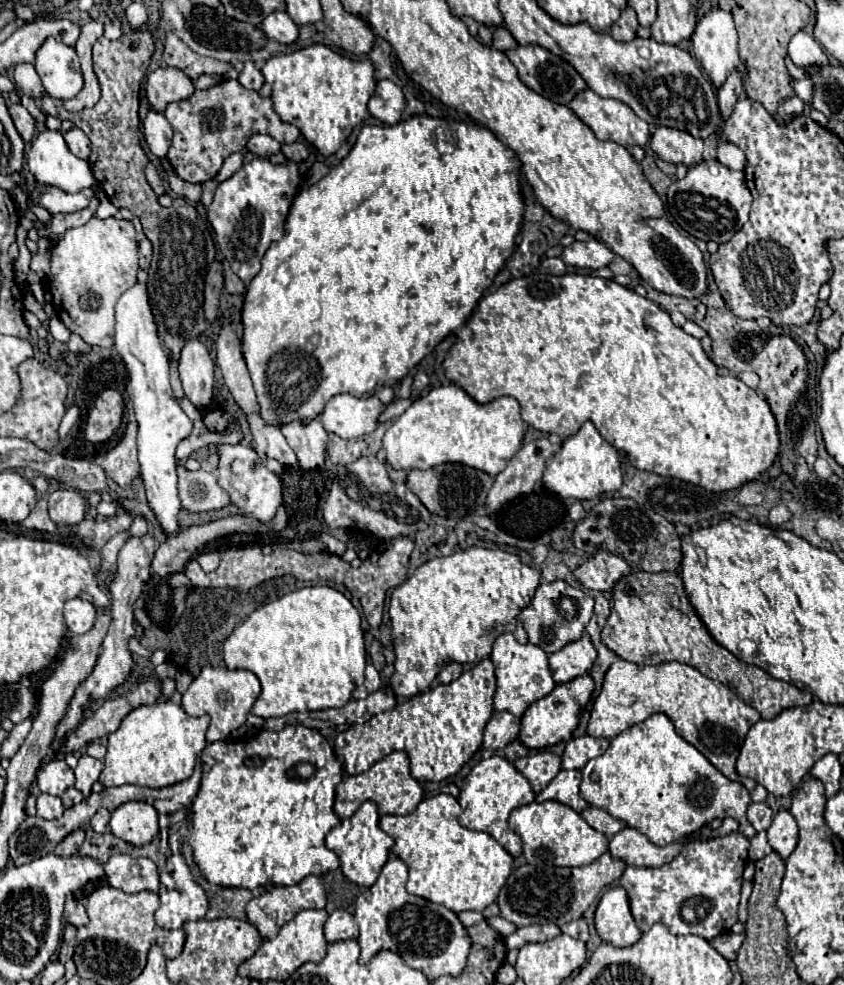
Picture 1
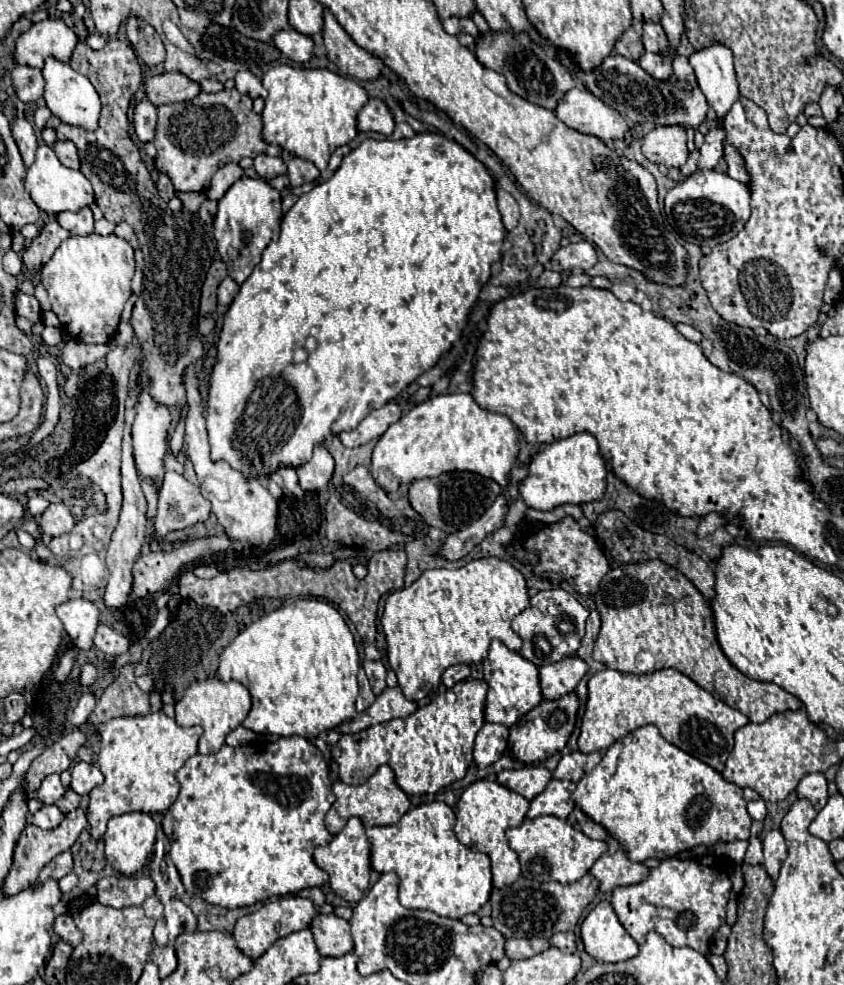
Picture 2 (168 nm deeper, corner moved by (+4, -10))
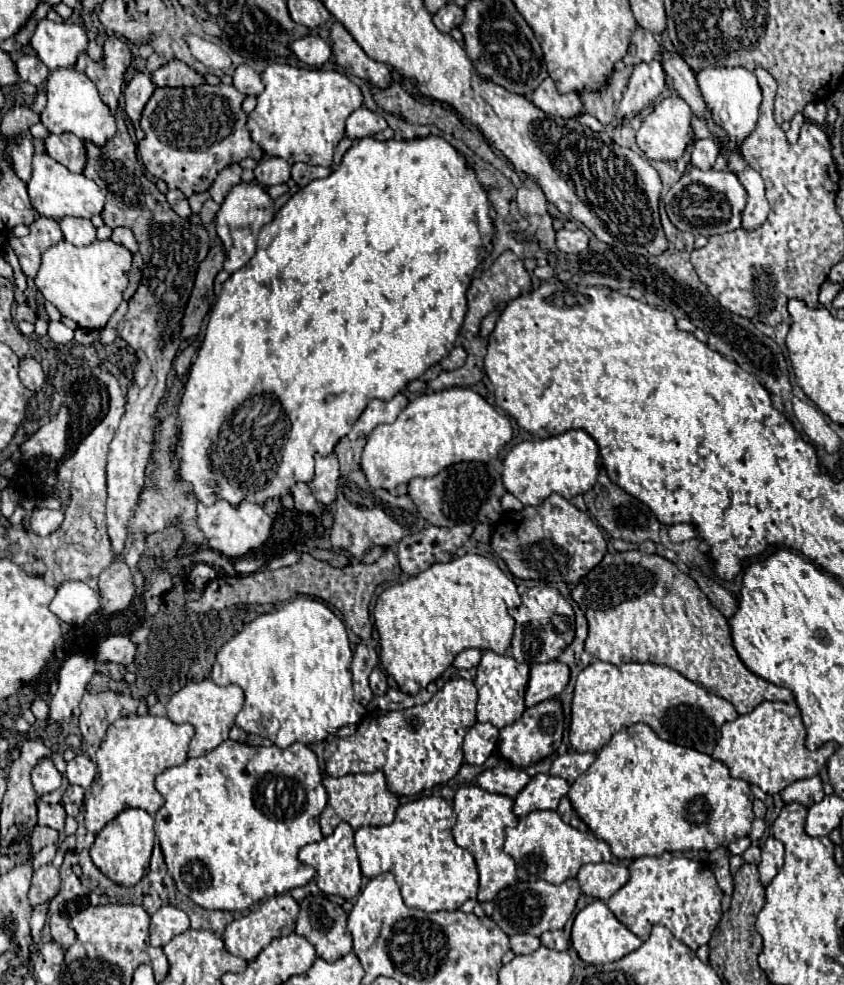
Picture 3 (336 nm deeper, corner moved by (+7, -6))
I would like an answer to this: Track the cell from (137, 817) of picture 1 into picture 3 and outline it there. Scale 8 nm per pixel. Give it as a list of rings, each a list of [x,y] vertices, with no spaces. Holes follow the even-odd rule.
[[[142,809],[120,811],[98,835],[90,849],[94,865],[120,885],[134,885],[148,871],[154,847],[154,817]]]

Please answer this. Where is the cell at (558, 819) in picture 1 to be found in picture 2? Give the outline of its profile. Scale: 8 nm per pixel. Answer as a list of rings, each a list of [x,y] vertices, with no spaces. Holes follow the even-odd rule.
[[[543,815],[537,819],[525,819],[519,827],[507,831],[511,849],[519,855],[521,875],[537,881],[557,881],[557,883],[575,883],[581,879],[591,865],[607,851],[605,841],[593,841],[581,831],[573,829],[565,819]]]

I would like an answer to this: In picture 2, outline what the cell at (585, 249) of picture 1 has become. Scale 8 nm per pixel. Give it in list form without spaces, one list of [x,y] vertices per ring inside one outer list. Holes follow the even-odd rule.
[[[579,241],[579,243],[569,243],[567,247],[561,247],[557,251],[557,261],[561,263],[561,267],[565,271],[587,271],[589,267],[593,267],[597,263],[597,253],[595,247],[587,241]]]

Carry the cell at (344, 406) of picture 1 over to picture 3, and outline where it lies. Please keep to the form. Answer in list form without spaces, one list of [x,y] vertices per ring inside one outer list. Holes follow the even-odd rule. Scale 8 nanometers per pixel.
[[[398,393],[394,395],[390,401],[382,401],[382,399],[372,399],[366,407],[366,411],[360,415],[360,419],[354,423],[352,431],[348,433],[348,439],[358,439],[360,435],[370,435],[374,431],[374,427],[378,427],[380,423],[392,423],[398,413],[406,407],[408,399]]]

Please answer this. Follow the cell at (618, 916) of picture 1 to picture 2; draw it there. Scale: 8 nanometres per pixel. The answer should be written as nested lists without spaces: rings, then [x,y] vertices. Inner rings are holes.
[[[601,901],[581,925],[585,951],[599,963],[619,963],[635,957],[639,945],[623,929],[609,901]]]

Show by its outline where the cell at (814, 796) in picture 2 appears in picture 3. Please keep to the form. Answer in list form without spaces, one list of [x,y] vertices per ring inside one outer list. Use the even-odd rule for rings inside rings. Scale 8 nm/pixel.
[[[814,775],[814,777],[806,777],[806,779],[798,779],[798,781],[790,783],[782,791],[782,799],[784,799],[784,803],[796,801],[796,803],[802,803],[804,807],[812,807],[814,803],[820,803],[824,799],[820,777]]]

